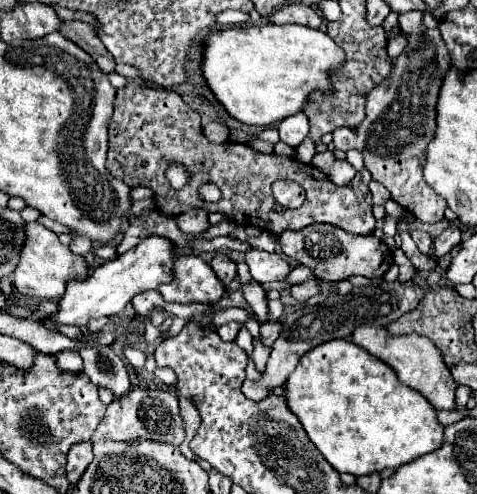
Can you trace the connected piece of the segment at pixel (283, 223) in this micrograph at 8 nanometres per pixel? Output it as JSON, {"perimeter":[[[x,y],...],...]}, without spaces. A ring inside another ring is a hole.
{"perimeter":[[[127,82],[127,86],[115,94],[113,116],[109,122],[107,170],[129,186],[137,186],[139,180],[143,186],[151,188],[155,208],[165,216],[179,216],[189,208],[203,208],[207,212],[219,212],[239,226],[259,226],[275,236],[285,230],[301,230],[317,222],[333,224],[351,234],[371,234],[377,226],[367,202],[359,202],[351,188],[335,186],[315,166],[287,156],[261,154],[239,142],[213,144],[203,136],[199,122],[199,114],[191,110],[177,92]],[[171,162],[183,164],[189,172],[189,182],[181,190],[175,190],[165,176]],[[275,180],[293,180],[303,186],[303,206],[289,210],[277,204],[271,194],[271,184]],[[207,182],[217,184],[223,194],[217,204],[207,204],[197,194],[197,188]]]}

